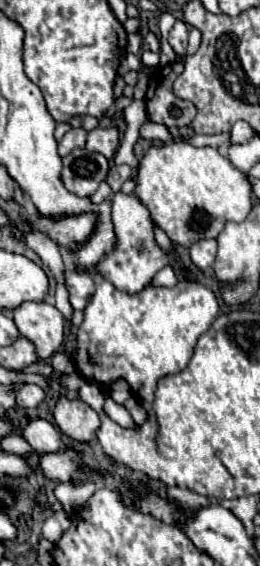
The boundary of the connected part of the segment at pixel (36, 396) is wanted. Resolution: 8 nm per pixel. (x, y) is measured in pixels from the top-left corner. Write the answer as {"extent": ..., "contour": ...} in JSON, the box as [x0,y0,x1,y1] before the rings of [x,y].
{"extent":[16,383,46,409],"contour":[[[26,383],[26,385],[18,391],[18,395],[16,395],[16,405],[22,407],[22,409],[32,409],[32,407],[36,407],[38,403],[42,403],[44,399],[46,399],[46,393],[44,393],[38,385]]]}

